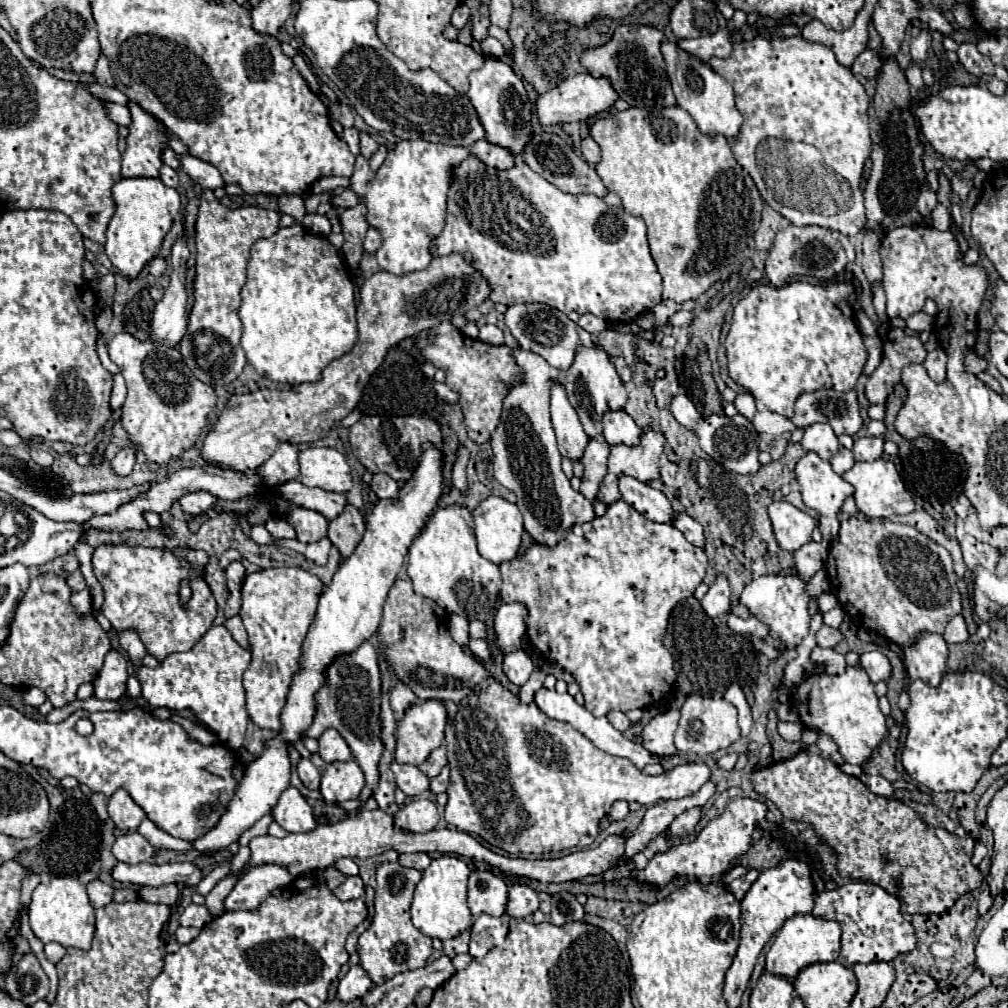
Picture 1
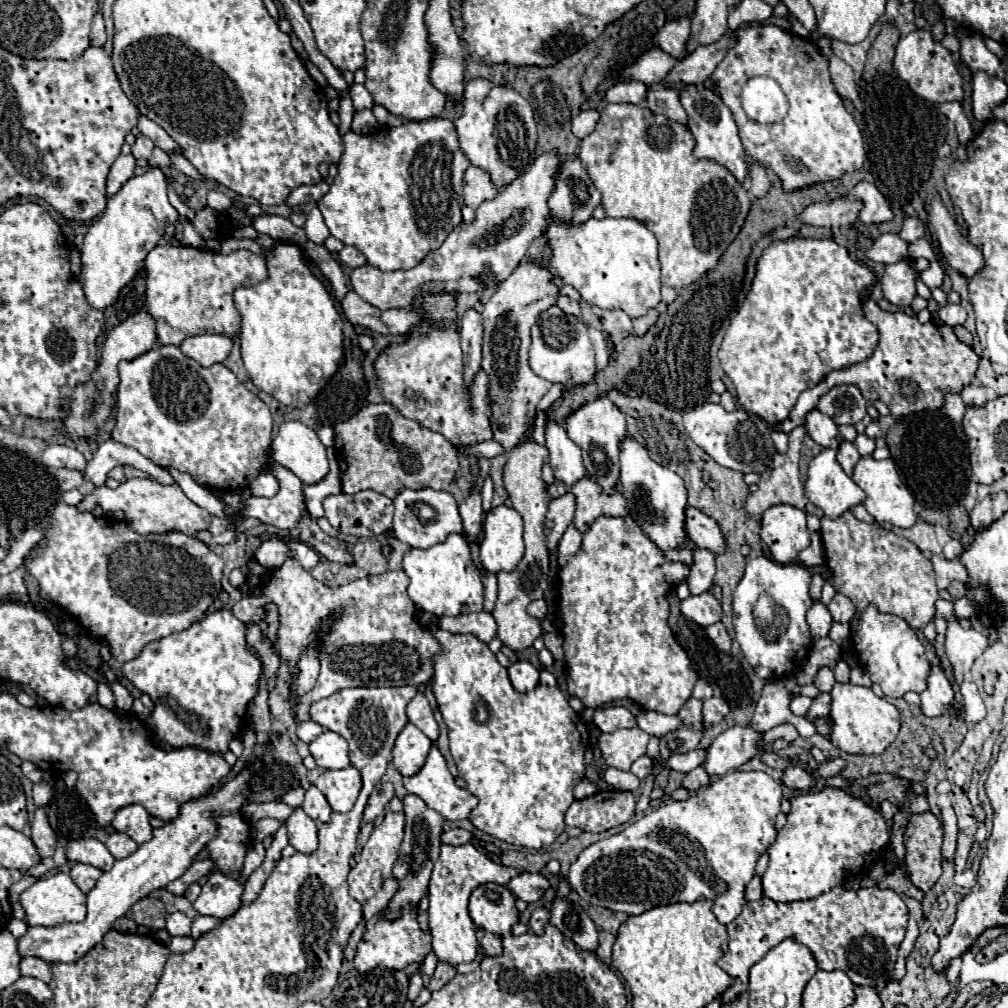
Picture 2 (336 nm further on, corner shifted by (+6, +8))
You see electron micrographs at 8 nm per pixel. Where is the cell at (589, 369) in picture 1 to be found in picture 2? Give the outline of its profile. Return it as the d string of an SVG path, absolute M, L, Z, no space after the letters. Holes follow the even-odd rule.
M602 395L590 403L584 403L580 409L576 409L572 415L566 417L566 433L582 449L586 475L596 479L606 493L612 493L620 475L618 443L628 433L624 415L618 411L618 407L608 399L608 395Z

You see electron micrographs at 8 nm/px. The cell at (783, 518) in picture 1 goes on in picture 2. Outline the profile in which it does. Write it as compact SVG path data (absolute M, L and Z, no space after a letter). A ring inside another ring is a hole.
M774 505L762 513L762 541L768 545L778 563L792 563L808 547L806 513L792 505Z

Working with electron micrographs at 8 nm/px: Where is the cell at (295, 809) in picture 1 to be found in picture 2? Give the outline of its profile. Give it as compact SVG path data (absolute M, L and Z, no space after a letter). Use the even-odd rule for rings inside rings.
M296 807L294 813L286 819L286 829L288 829L290 845L296 851L312 853L316 849L318 845L316 823L312 821L312 817L308 817L308 813L304 813L302 807Z

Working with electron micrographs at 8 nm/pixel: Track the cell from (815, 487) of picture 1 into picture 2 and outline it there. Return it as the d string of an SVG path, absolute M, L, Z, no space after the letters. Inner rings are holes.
M824 449L810 461L804 495L828 517L840 517L864 501L864 491L840 469L836 449Z

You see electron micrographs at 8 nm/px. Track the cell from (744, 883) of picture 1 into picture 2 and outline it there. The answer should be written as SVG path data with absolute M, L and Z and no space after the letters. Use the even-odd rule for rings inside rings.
M754 875L752 881L746 885L746 901L758 901L762 899L762 885L760 885L760 877Z

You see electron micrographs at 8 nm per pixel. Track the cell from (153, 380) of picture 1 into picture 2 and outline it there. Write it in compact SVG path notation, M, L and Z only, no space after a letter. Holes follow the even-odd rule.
M156 345L132 361L120 361L118 375L118 409L116 425L112 429L112 437L118 443L138 449L144 457L160 467L172 465L174 469L188 473L198 485L208 489L242 491L268 465L272 415L268 407L254 393L250 393L224 365L216 363L206 369L194 359L186 357L176 345Z

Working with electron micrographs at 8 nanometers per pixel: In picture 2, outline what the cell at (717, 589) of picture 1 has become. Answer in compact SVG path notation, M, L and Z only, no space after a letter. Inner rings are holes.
M704 591L700 595L690 595L688 599L682 601L680 607L688 619L696 621L702 627L712 625L722 617L722 607L710 591Z

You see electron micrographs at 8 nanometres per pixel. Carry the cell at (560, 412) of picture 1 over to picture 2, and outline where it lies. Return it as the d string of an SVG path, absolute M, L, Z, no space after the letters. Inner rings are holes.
M552 419L546 423L546 447L550 451L548 463L552 465L556 479L572 487L580 477L586 475L580 447L568 437L566 429Z

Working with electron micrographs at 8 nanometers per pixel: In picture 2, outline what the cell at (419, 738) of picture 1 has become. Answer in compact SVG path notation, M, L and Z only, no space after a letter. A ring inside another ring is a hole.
M406 723L406 727L400 731L394 749L392 749L392 763L402 775L418 773L428 757L428 749L432 747L432 741L412 723Z

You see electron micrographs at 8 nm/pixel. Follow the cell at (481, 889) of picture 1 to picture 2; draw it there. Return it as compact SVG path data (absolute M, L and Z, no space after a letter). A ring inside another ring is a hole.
M480 885L470 895L470 917L478 927L496 935L506 935L518 921L516 899L506 885Z

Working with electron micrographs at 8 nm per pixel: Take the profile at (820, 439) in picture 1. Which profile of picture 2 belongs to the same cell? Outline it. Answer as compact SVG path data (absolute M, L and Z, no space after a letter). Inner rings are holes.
M812 409L808 415L806 415L806 431L808 435L822 447L828 447L828 449L838 449L840 445L840 435L838 435L838 427L836 423L820 413L818 409Z

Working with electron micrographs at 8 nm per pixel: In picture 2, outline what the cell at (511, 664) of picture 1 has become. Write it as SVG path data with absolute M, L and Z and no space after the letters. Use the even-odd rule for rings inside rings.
M516 661L508 667L508 675L510 675L512 687L524 693L524 691L532 691L538 685L540 671L530 661Z

